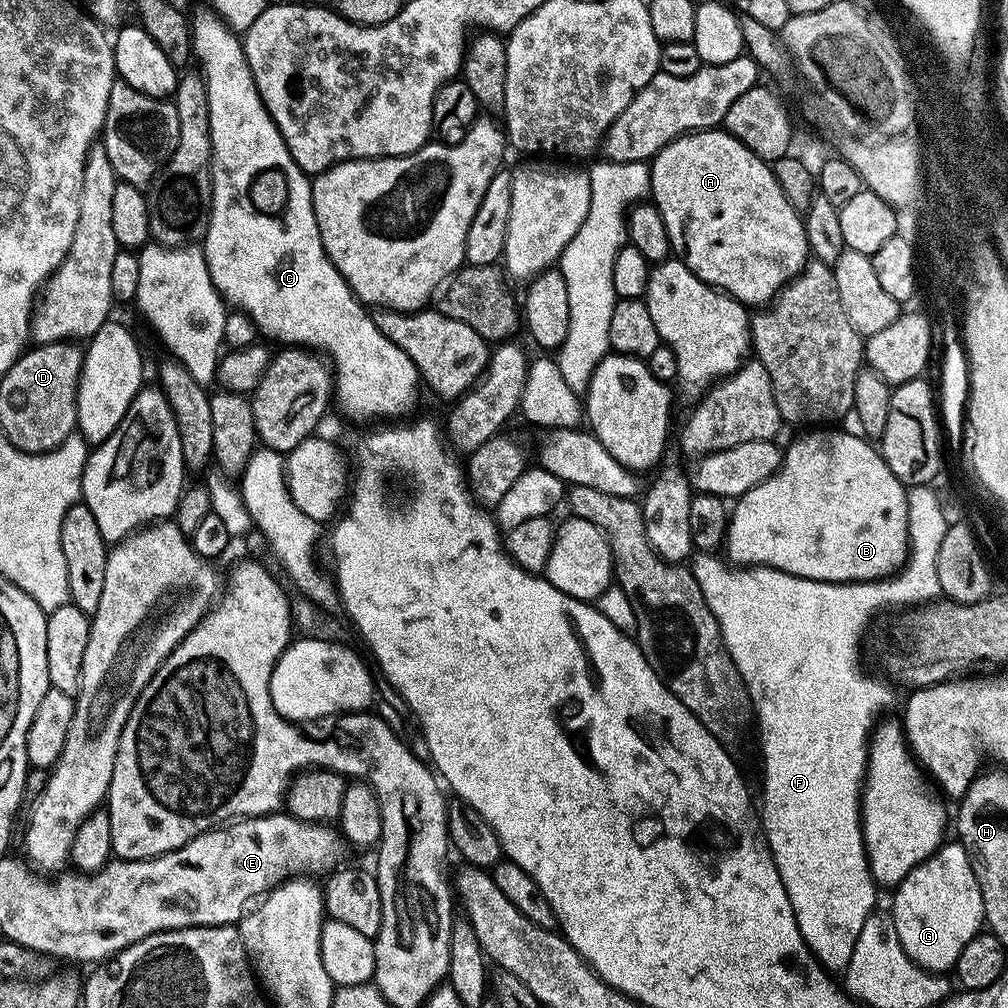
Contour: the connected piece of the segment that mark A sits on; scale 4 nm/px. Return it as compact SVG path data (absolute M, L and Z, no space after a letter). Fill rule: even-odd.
M709 130L707 132L693 132L676 140L670 146L666 146L650 164L650 175L652 178L651 199L656 208L662 214L666 222L666 230L670 234L672 251L702 282L722 292L727 292L734 300L749 309L756 310L761 306L768 306L773 303L778 295L792 281L798 279L810 263L810 251L808 247L807 230L805 228L805 217L790 206L782 186L778 186L778 178L775 171L764 160L760 160L742 142L738 142L729 132L723 130Z

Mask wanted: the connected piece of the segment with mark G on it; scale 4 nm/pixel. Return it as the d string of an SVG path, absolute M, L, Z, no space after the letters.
M959 842L945 843L925 864L920 864L895 889L896 905L890 911L906 954L919 968L933 974L951 973L962 950L985 931L984 903L974 878L968 851Z

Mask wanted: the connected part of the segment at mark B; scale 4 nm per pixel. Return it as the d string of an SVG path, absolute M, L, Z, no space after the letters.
M812 430L809 436L804 436L801 440L796 440L792 445L787 446L786 451L783 453L783 467L779 472L774 474L772 478L766 481L762 486L758 486L754 490L747 492L745 496L739 497L735 501L734 507L730 512L730 523L728 526L728 539L726 541L726 553L728 552L727 559L731 561L733 565L740 568L773 568L779 572L785 572L791 576L797 576L803 580L816 580L819 584L870 584L874 580L886 580L895 577L896 573L908 563L908 557L910 555L910 545L908 543L908 493L909 489L904 486L903 482L891 472L890 466L887 465L883 456L863 435L855 434L851 436L848 432L820 432L824 430Z

